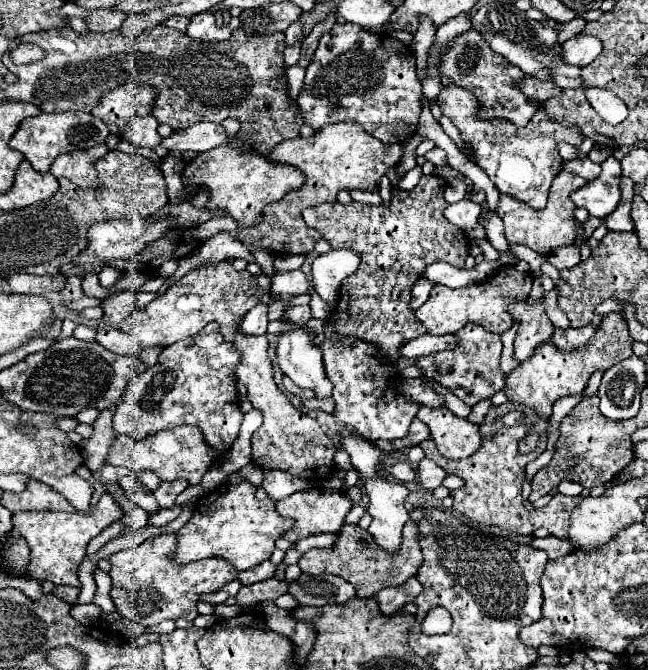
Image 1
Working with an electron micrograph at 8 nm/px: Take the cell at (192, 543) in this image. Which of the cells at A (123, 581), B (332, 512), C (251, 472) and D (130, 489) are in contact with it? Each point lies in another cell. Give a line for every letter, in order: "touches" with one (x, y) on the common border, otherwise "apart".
A: touches (198, 560)
B: touches (284, 517)
C: touches (251, 483)
D: apart

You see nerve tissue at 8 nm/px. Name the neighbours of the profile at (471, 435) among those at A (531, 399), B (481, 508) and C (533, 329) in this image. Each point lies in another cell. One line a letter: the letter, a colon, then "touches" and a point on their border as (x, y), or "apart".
A: apart
B: touches (458, 459)
C: apart

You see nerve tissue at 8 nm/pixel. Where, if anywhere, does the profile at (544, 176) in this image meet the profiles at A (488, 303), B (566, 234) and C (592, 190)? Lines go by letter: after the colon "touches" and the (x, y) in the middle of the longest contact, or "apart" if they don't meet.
A: apart
B: touches (527, 204)
C: apart

